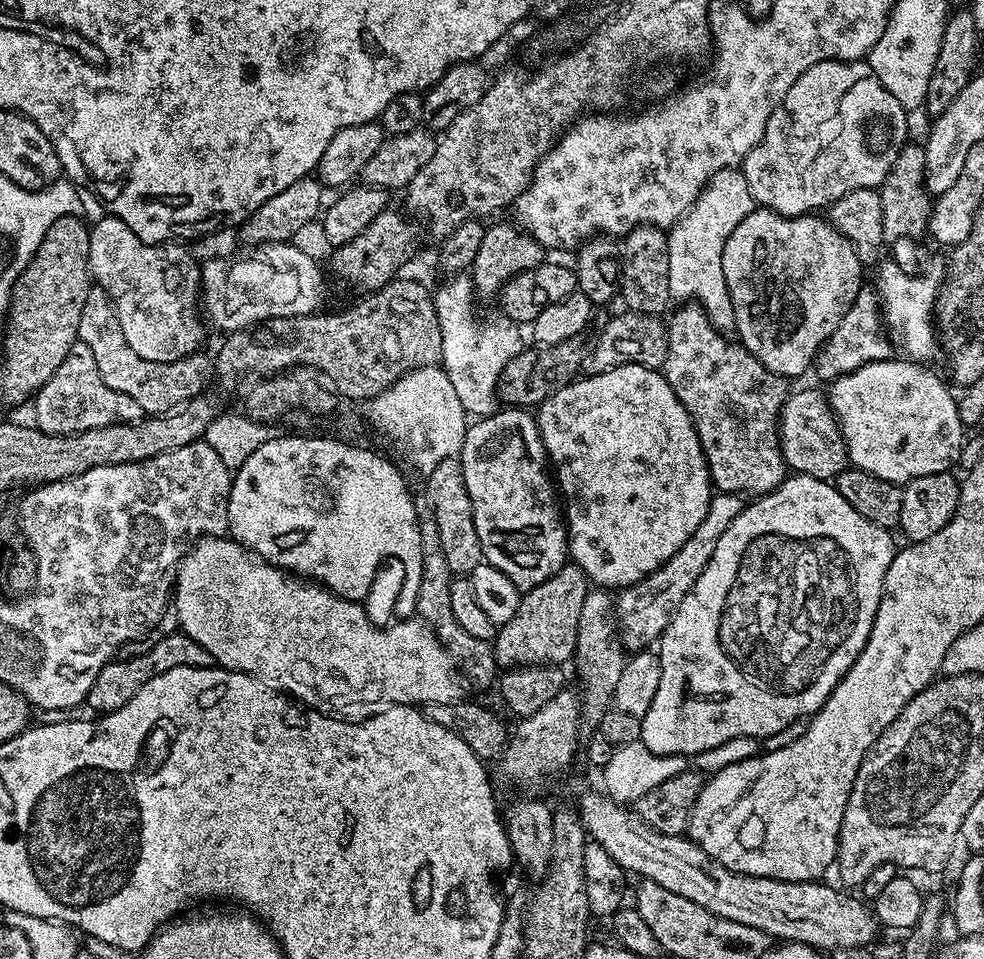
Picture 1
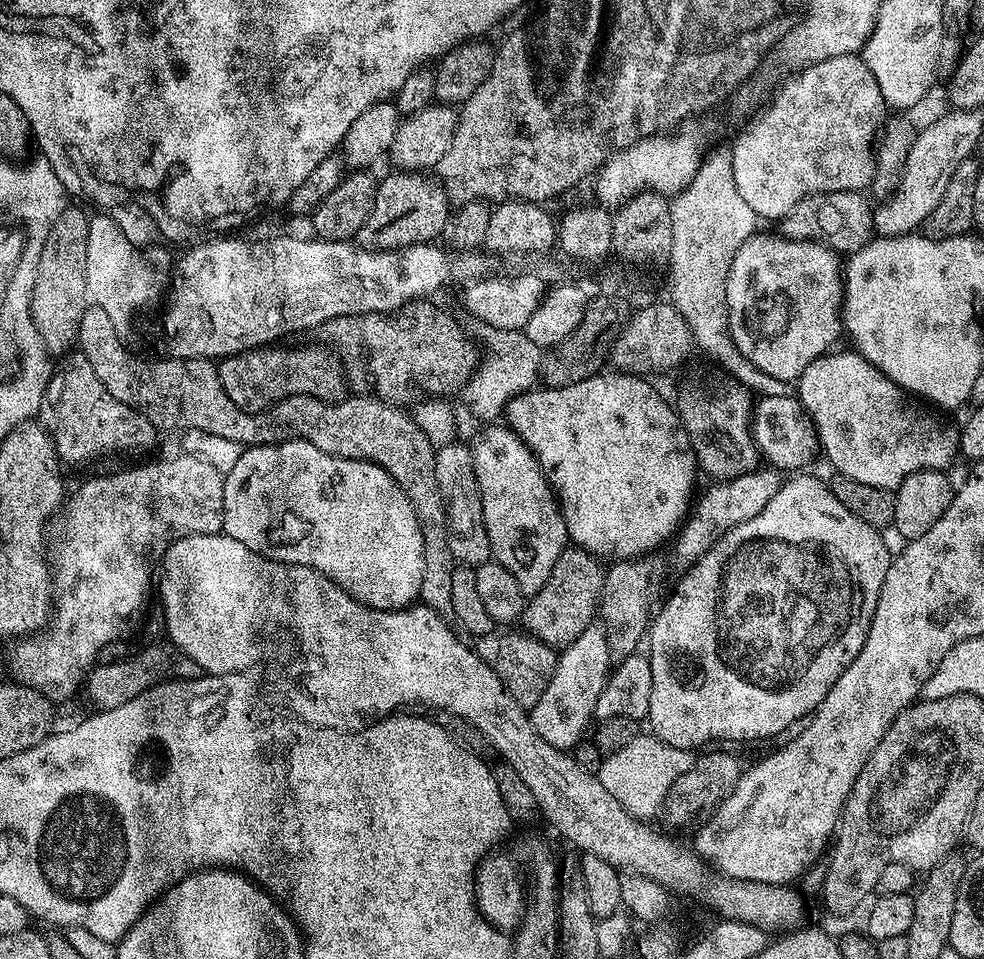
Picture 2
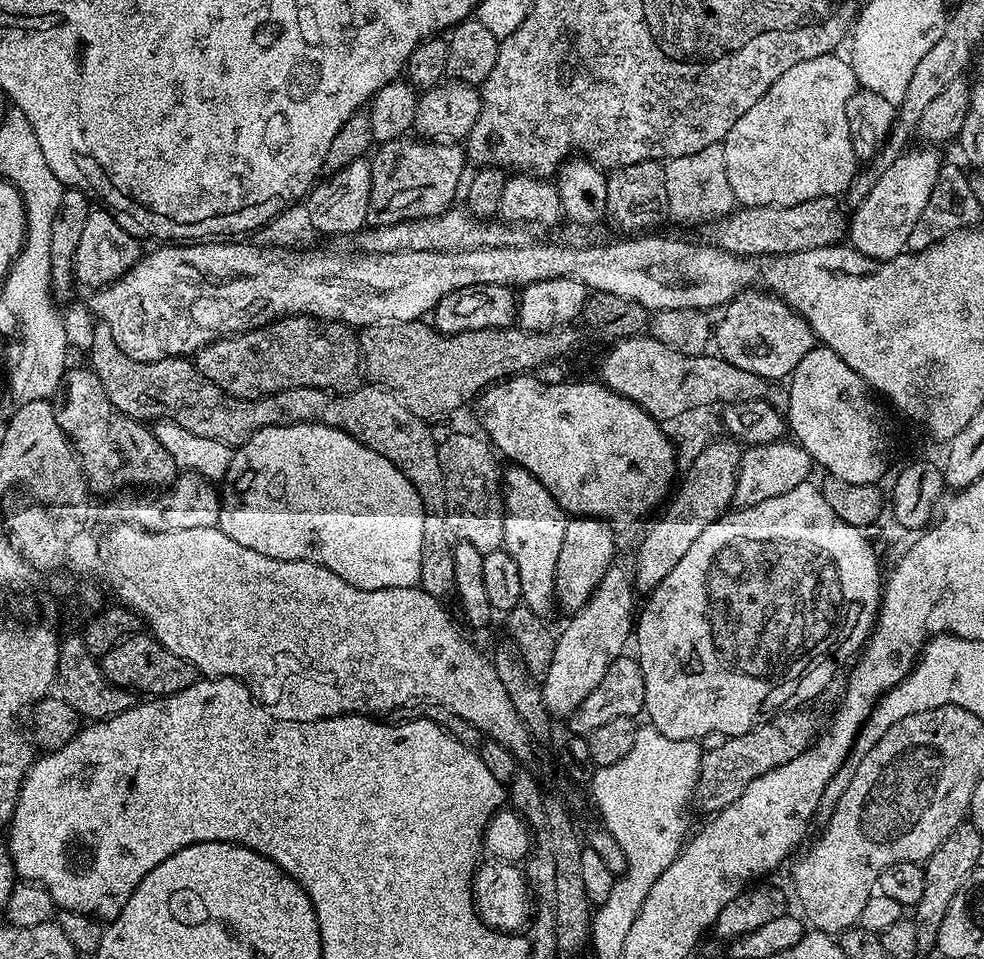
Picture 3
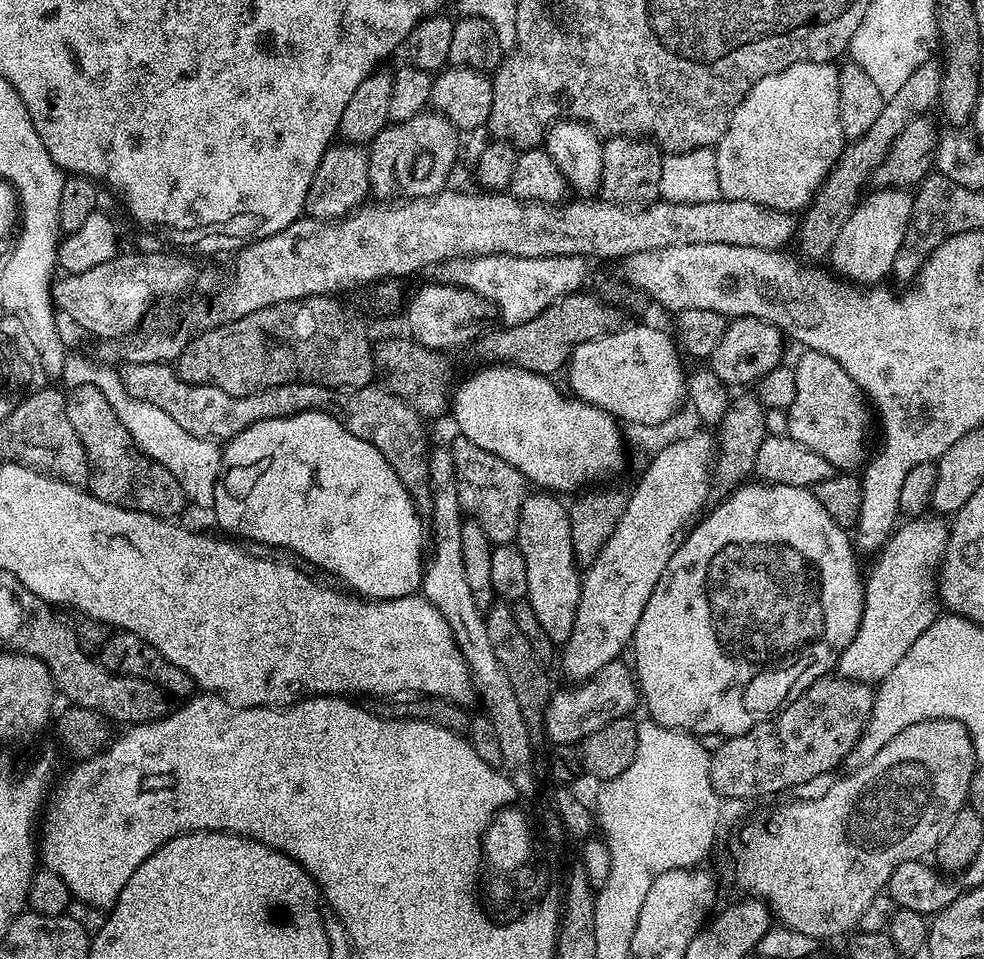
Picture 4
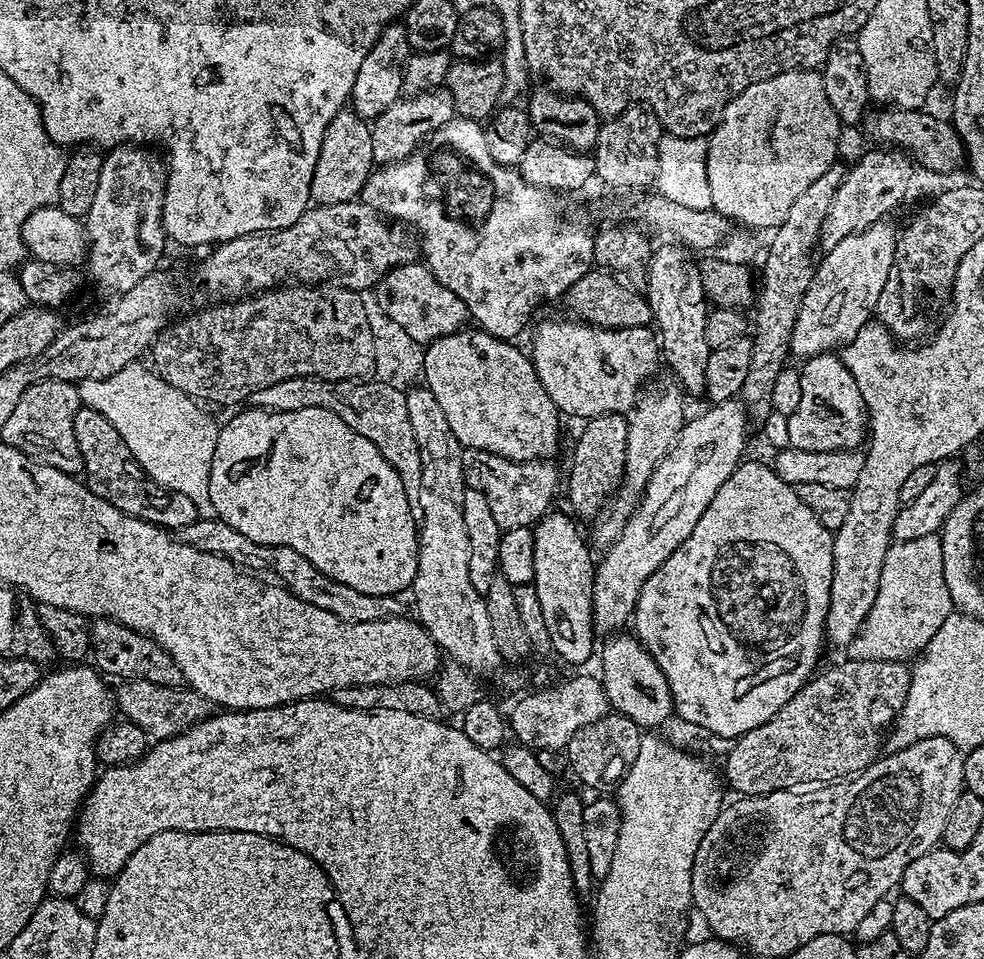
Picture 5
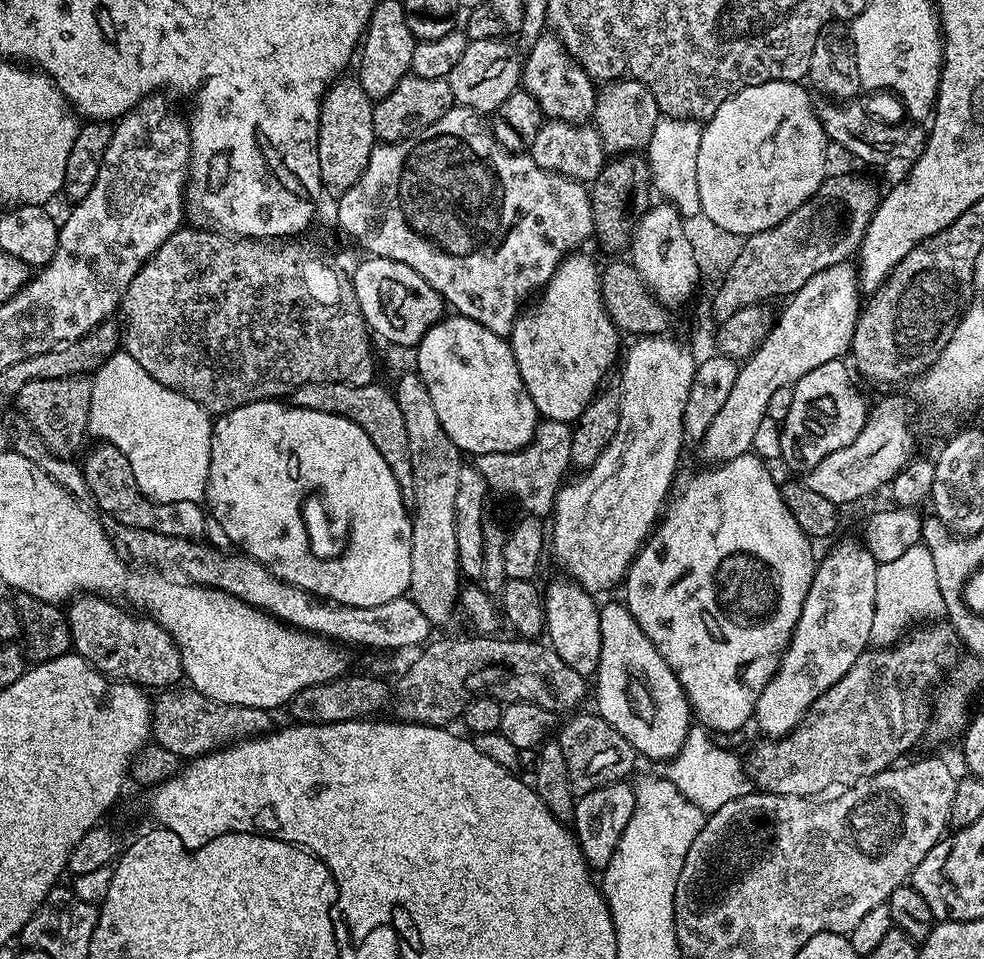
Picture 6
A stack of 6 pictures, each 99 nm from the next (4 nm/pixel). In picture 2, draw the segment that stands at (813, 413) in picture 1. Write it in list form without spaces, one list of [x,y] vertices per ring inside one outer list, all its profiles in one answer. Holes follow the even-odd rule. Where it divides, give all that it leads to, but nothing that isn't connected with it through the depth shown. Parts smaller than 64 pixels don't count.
[[[784,395],[761,396],[755,401],[752,414],[752,439],[756,447],[759,448],[763,459],[771,467],[777,470],[785,470],[784,468],[804,470],[807,469],[804,467],[815,458],[816,452],[818,456],[818,453],[821,451],[820,439],[816,437],[816,428],[813,426],[811,418],[808,417],[808,413],[804,411],[804,407],[801,406],[799,399],[795,395]]]

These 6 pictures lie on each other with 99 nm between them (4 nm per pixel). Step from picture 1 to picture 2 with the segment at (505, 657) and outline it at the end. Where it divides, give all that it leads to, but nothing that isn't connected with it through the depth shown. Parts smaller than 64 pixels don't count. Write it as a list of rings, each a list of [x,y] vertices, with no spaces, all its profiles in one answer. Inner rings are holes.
[[[565,547],[558,562],[554,562],[554,570],[550,578],[546,578],[542,590],[534,593],[525,603],[522,613],[523,631],[557,650],[563,650],[570,642],[574,642],[574,638],[593,623],[597,613],[597,598],[602,581],[600,564],[601,561],[590,555],[585,548]]]

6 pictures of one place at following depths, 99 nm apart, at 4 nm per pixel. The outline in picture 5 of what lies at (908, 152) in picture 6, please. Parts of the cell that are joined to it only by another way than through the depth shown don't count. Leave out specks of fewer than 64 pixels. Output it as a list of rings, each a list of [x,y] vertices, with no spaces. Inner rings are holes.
[[[895,106],[889,107],[887,110],[876,110],[871,114],[865,115],[862,121],[862,129],[873,140],[873,145],[887,146],[892,150],[903,150],[913,161],[918,162],[924,168],[929,168],[932,172],[952,172],[959,164],[963,165],[966,160],[964,144],[960,140],[960,135],[956,133],[956,128],[947,119],[944,120],[940,116],[931,116],[928,110],[919,108],[898,108]]]

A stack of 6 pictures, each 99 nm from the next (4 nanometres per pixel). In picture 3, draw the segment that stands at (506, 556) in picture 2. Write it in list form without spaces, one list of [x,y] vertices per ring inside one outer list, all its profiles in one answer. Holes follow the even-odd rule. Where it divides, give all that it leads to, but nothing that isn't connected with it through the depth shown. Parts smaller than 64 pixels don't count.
[[[508,466],[502,472],[502,495],[504,498],[504,546],[503,551],[514,558],[514,563],[518,565],[518,574],[522,581],[522,604],[523,607],[529,608],[536,616],[545,618],[551,617],[552,608],[557,607],[556,591],[554,590],[554,570],[558,562],[558,554],[562,551],[562,534],[566,523],[566,513],[564,509],[558,506],[558,502],[524,468]]]

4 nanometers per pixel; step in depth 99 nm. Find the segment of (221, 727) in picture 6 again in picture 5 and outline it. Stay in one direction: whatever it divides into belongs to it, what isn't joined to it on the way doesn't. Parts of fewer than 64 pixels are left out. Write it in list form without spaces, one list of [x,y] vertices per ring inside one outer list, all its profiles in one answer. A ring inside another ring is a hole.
[[[125,680],[114,688],[114,704],[123,719],[134,722],[153,741],[169,740],[186,729],[193,728],[201,720],[208,719],[210,705],[208,699],[190,687],[171,688],[158,686],[154,682]]]

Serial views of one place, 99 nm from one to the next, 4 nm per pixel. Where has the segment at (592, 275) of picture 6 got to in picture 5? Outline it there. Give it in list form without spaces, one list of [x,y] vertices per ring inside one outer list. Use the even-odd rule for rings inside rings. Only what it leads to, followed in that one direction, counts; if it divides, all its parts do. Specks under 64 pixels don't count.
[[[572,318],[563,319],[542,321],[530,347],[542,390],[554,402],[557,413],[581,416],[584,422],[602,414],[631,413],[645,387],[644,379],[655,370],[656,360],[658,364],[657,337],[651,334],[645,340],[628,340],[634,336],[633,329],[596,328]]]

